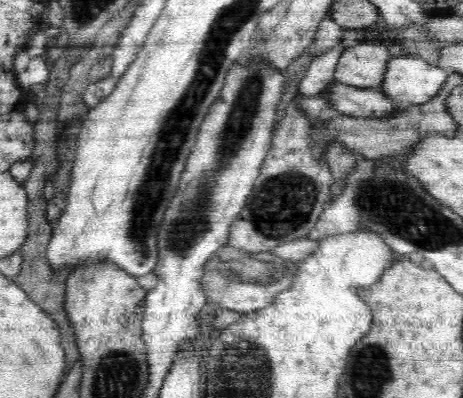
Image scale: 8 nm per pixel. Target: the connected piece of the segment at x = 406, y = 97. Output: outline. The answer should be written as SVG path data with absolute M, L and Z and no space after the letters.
M400 55L385 66L380 89L397 105L422 104L440 93L447 77L429 57Z

